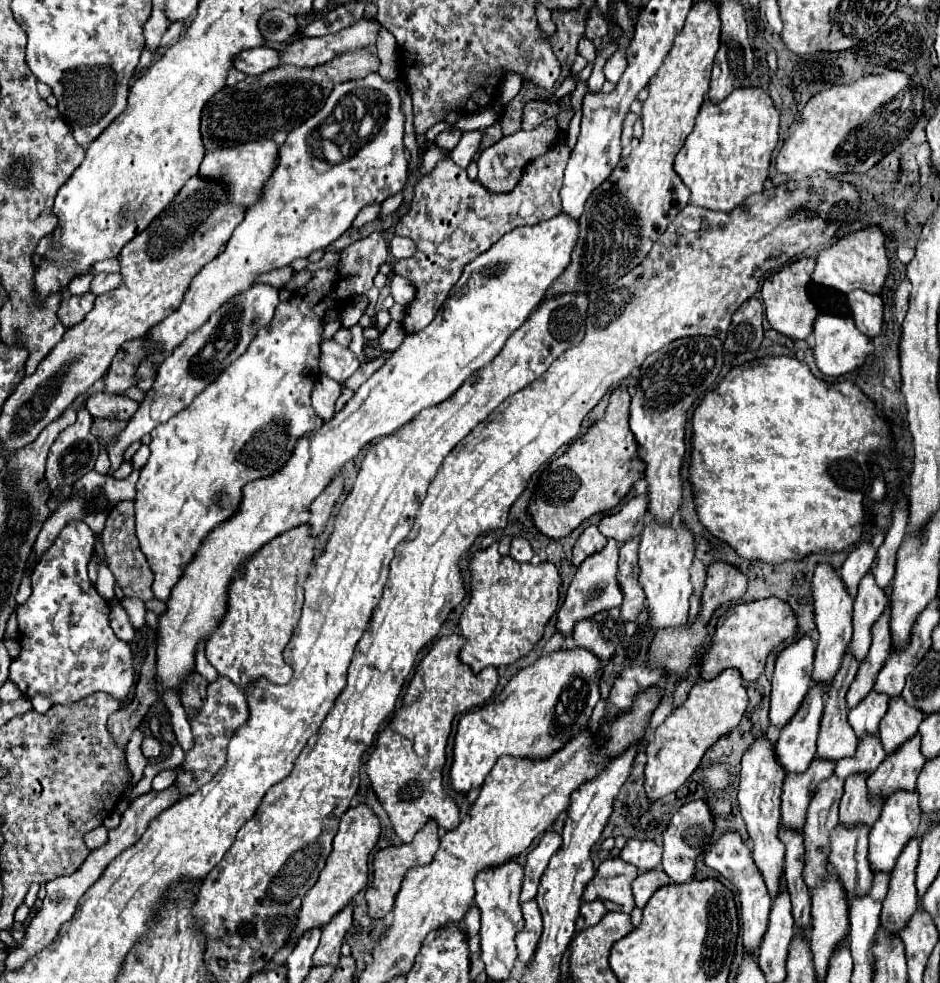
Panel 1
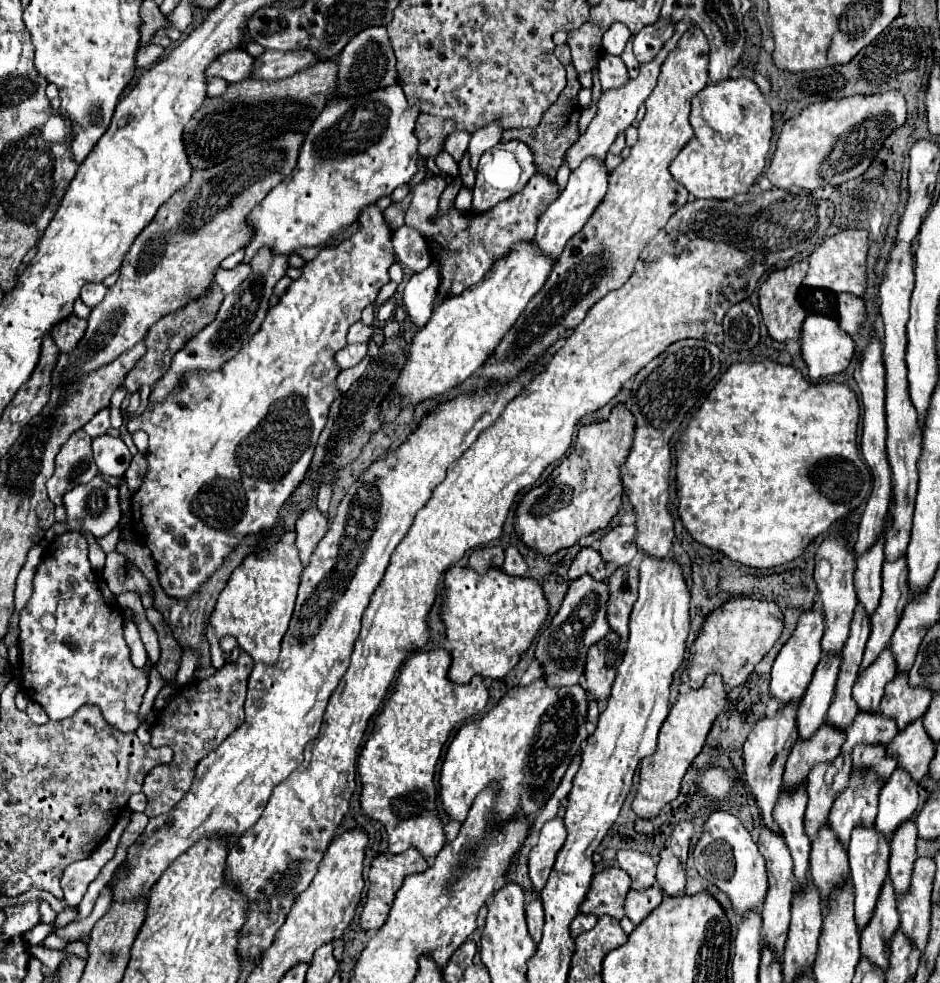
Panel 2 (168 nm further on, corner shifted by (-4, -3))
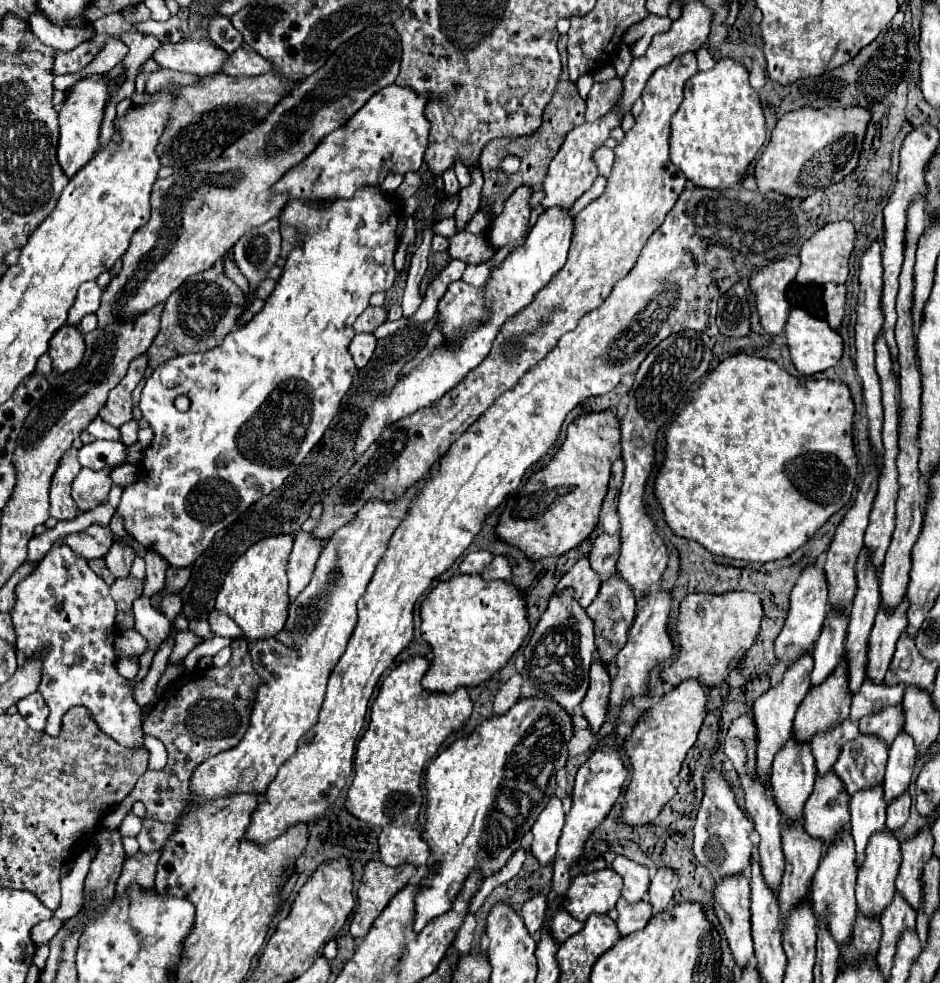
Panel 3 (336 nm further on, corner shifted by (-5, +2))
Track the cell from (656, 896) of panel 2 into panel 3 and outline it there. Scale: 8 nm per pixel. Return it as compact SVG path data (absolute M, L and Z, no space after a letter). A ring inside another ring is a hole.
M618 899L616 911L618 911L616 925L622 937L630 935L632 931L644 929L652 917L652 907L648 905L648 901L638 901L636 905L628 905L624 899Z

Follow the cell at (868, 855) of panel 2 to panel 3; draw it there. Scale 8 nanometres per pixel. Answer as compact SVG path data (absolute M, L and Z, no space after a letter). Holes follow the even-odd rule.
M874 785L874 787L868 787L868 789L862 789L862 791L856 791L852 797L850 797L850 815L852 815L852 821L850 821L850 833L854 837L854 843L856 843L856 861L860 865L860 861L864 859L864 849L866 849L866 843L868 843L868 837L876 831L884 831L884 821L886 821L886 801L884 801L884 789L882 785Z

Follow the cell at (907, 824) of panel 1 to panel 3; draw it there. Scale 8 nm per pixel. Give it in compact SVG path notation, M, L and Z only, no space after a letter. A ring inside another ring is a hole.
M900 731L894 743L888 747L888 763L884 775L886 801L892 801L892 797L898 797L908 789L914 771L914 761L916 761L914 741L912 737L908 737L906 731Z

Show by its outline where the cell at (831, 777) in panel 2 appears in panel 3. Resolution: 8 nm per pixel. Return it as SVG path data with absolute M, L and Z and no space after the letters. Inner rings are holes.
M844 719L840 725L830 727L826 731L816 733L816 737L812 737L810 747L812 747L812 755L816 759L816 767L818 773L824 775L832 769L832 765L836 763L836 757L840 753L840 745L844 745L844 741L852 741L852 737L858 735L858 723Z

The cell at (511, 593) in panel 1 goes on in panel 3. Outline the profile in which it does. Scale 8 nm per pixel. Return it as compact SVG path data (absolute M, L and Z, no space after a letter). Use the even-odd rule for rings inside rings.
M456 575L448 581L440 581L420 605L422 637L432 647L430 669L422 679L422 687L428 693L454 693L458 687L476 687L500 671L508 659L520 649L522 641L530 633L526 619L526 601L518 595L516 587L506 581L484 581L478 575Z

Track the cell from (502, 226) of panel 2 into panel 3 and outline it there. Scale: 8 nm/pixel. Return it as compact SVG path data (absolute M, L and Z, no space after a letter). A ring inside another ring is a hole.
M528 187L516 189L504 205L504 211L490 223L488 241L494 249L504 245L520 247L526 241L528 233L528 219L530 219L530 199L532 191Z

